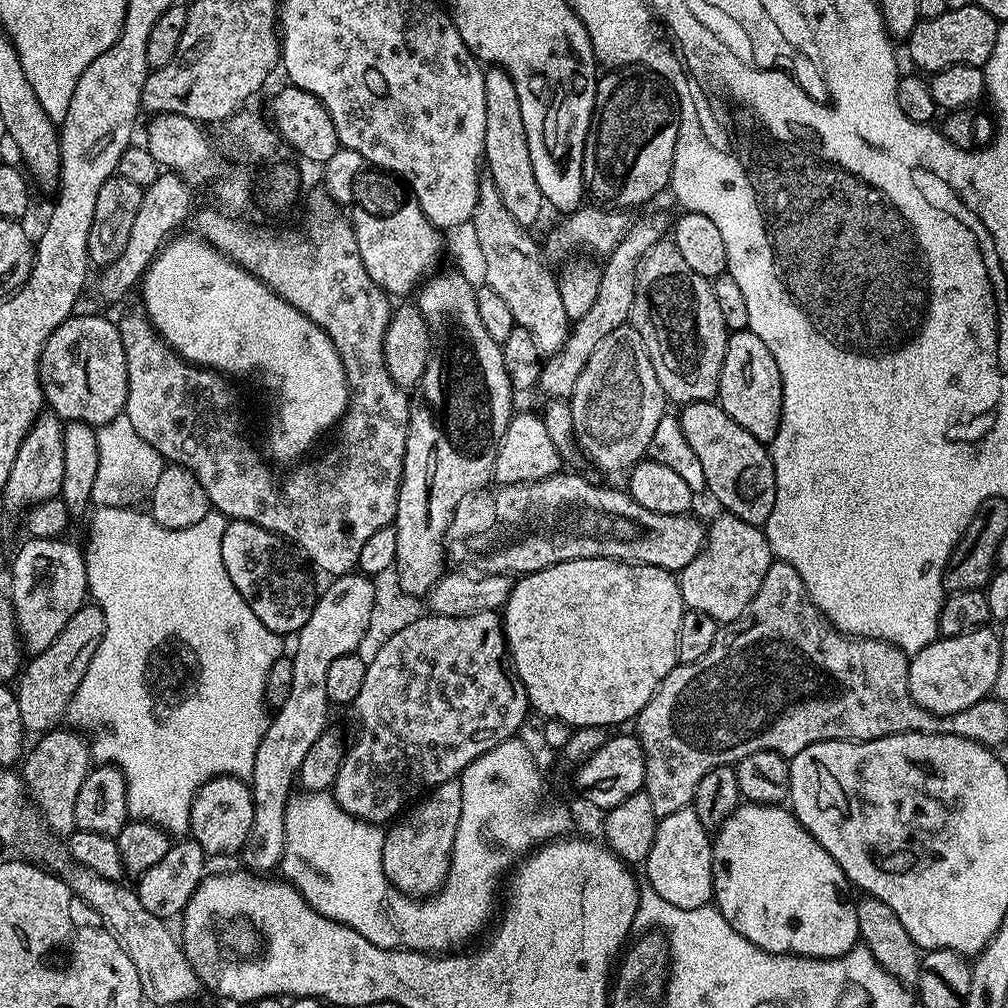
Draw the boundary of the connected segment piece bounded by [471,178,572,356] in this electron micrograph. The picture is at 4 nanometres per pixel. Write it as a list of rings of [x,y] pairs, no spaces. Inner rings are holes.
[[[491,178],[481,179],[478,202],[471,222],[476,228],[480,247],[485,257],[487,271],[485,285],[506,301],[517,327],[524,328],[534,338],[541,355],[557,352],[568,337],[572,322],[568,319],[558,289],[557,277],[550,275],[542,258],[540,245],[527,233],[506,209],[501,194]]]

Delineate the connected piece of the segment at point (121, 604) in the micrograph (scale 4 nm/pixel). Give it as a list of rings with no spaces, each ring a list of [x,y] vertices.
[[[209,510],[207,514],[198,522],[194,522],[194,526],[186,526],[185,528],[163,528],[158,526],[158,522],[154,522],[154,518],[149,514],[148,517],[142,518],[142,528],[138,530],[112,530],[112,528],[90,528],[90,536],[96,539],[96,568],[94,564],[94,603],[96,607],[102,610],[102,614],[106,618],[106,630],[103,638],[98,642],[96,653],[92,655],[90,666],[86,666],[86,674],[82,674],[82,682],[78,686],[78,690],[74,694],[74,698],[70,702],[66,713],[66,720],[73,729],[84,730],[89,724],[92,727],[92,736],[90,735],[90,756],[93,761],[100,764],[114,764],[119,768],[120,773],[124,775],[124,780],[128,784],[128,814],[133,820],[146,820],[150,824],[157,824],[169,834],[184,834],[188,832],[188,823],[190,822],[190,806],[194,802],[196,792],[207,780],[213,780],[215,776],[239,776],[241,778],[251,777],[254,770],[254,754],[258,750],[258,746],[262,742],[262,738],[268,729],[268,721],[270,719],[269,709],[266,707],[264,699],[264,691],[266,690],[266,674],[270,674],[270,666],[274,666],[274,662],[282,654],[282,638],[277,632],[266,630],[266,626],[262,626],[262,621],[254,615],[254,610],[250,610],[250,606],[246,606],[246,598],[242,598],[242,594],[238,594],[238,590],[234,590],[234,582],[230,582],[230,574],[226,574],[226,566],[222,566],[222,534],[226,530],[229,519],[218,511]]]

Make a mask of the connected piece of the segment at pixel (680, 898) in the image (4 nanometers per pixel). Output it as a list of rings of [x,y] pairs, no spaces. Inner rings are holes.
[[[689,806],[674,810],[674,814],[659,817],[654,846],[642,865],[646,883],[670,906],[679,908],[702,908],[712,900],[712,841],[709,829],[698,822],[696,809]]]

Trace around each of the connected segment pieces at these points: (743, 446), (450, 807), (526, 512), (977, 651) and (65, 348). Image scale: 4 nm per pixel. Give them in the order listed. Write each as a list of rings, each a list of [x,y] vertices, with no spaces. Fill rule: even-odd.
[[[699,400],[679,409],[678,419],[690,450],[694,450],[698,462],[702,462],[705,489],[721,505],[723,511],[757,526],[768,523],[770,510],[774,510],[776,475],[771,451],[750,430],[738,426],[734,418],[725,414],[719,403]]]
[[[459,779],[440,783],[387,829],[383,842],[383,872],[400,892],[413,898],[426,898],[435,895],[444,884],[457,828],[463,821],[463,793]]]
[[[557,474],[551,476],[550,478],[546,478],[545,480],[529,480],[527,482],[521,482],[519,484],[502,484],[496,487],[493,487],[491,490],[481,490],[478,492],[471,492],[468,496],[464,496],[462,498],[462,502],[458,502],[458,506],[456,507],[456,513],[452,516],[452,525],[448,527],[448,534],[446,537],[446,552],[450,557],[451,563],[452,560],[453,565],[456,566],[468,566],[464,564],[473,564],[475,571],[480,574],[487,574],[490,576],[508,576],[509,574],[513,574],[512,572],[516,572],[515,574],[527,574],[529,572],[537,572],[538,570],[542,570],[543,568],[549,568],[550,566],[554,566],[555,564],[561,564],[562,562],[566,562],[567,560],[581,560],[582,558],[598,558],[599,556],[604,560],[623,560],[626,564],[649,564],[650,566],[658,566],[659,568],[664,568],[667,572],[676,574],[679,573],[680,569],[685,568],[687,564],[690,562],[694,562],[694,558],[698,553],[702,551],[704,548],[704,541],[706,539],[706,528],[702,523],[699,524],[698,521],[695,520],[695,515],[685,514],[683,516],[671,516],[670,514],[658,514],[654,510],[646,510],[646,506],[638,506],[638,502],[634,502],[632,497],[628,495],[627,491],[621,490],[620,492],[616,488],[599,488],[596,484],[591,484],[588,480],[583,480],[580,476],[564,476],[565,474]]]
[[[985,626],[966,634],[940,636],[914,653],[908,662],[908,689],[922,710],[935,716],[953,716],[979,700],[989,699],[1002,658],[1001,637],[990,629]]]
[[[73,314],[64,319],[62,326],[46,338],[40,355],[40,388],[44,391],[44,403],[64,422],[101,426],[118,418],[124,411],[128,393],[126,374],[126,350],[122,346],[117,321],[104,316],[79,316]]]

